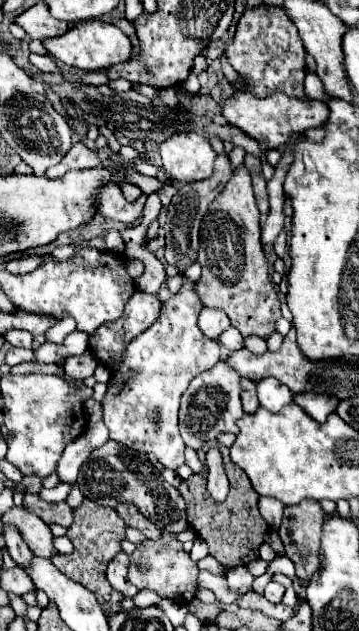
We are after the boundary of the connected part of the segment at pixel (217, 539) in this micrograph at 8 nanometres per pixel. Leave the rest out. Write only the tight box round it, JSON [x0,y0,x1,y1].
[178,442,268,568]

